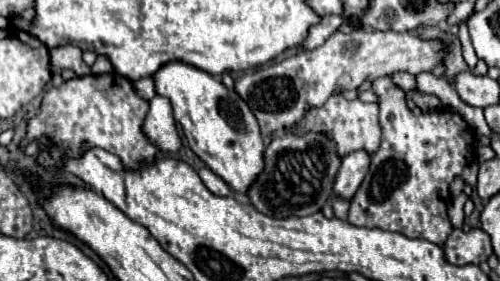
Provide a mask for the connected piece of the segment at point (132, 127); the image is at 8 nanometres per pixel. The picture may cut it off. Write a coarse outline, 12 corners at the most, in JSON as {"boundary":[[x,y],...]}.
{"boundary":[[120,73],[46,91],[24,145],[102,147],[128,169],[152,161],[148,101]]}

